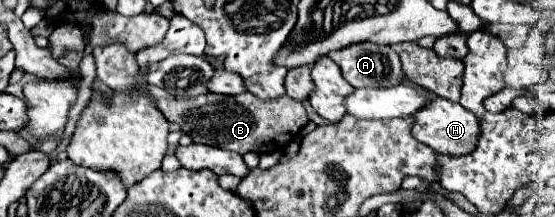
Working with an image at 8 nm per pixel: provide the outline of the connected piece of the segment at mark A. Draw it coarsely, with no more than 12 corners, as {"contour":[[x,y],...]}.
{"contour":[[389,45],[329,53],[357,87],[395,87],[405,77]]}

